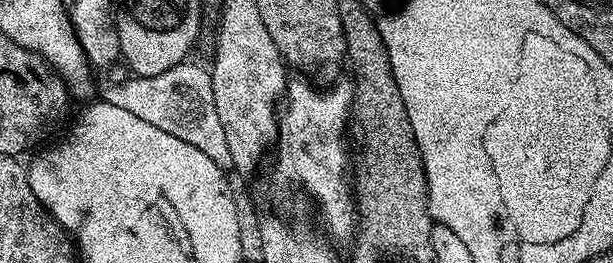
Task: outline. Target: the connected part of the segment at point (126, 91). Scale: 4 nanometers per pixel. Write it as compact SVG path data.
M192 63L179 64L161 74L130 76L120 84L110 84L105 78L101 79L96 86L97 97L105 104L137 115L150 126L156 126L182 142L198 146L198 150L209 155L219 169L231 171L234 164L216 111L210 73L205 67L202 69Z

